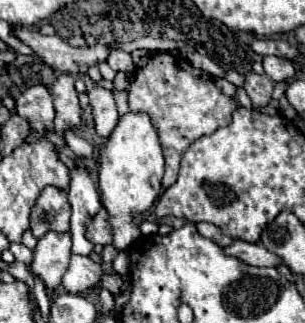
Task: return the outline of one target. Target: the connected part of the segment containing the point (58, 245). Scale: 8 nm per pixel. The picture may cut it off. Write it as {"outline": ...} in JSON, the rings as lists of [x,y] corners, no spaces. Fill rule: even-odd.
{"outline":[[[50,230],[38,240],[34,248],[34,258],[30,262],[30,272],[42,278],[46,290],[54,290],[60,284],[68,268],[70,248],[72,248],[72,240],[68,232],[60,234]]]}

